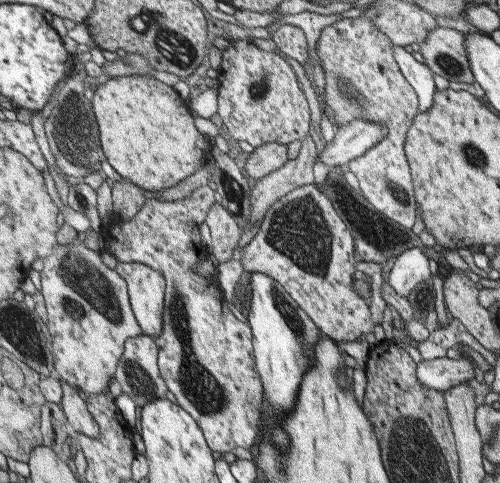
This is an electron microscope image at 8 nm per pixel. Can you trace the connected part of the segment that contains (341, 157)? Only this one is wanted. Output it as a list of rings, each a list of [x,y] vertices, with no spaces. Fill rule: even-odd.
[[[356,117],[349,123],[338,126],[333,140],[325,143],[315,160],[329,167],[344,168],[349,161],[363,155],[381,141],[385,137],[385,132],[380,123]]]

